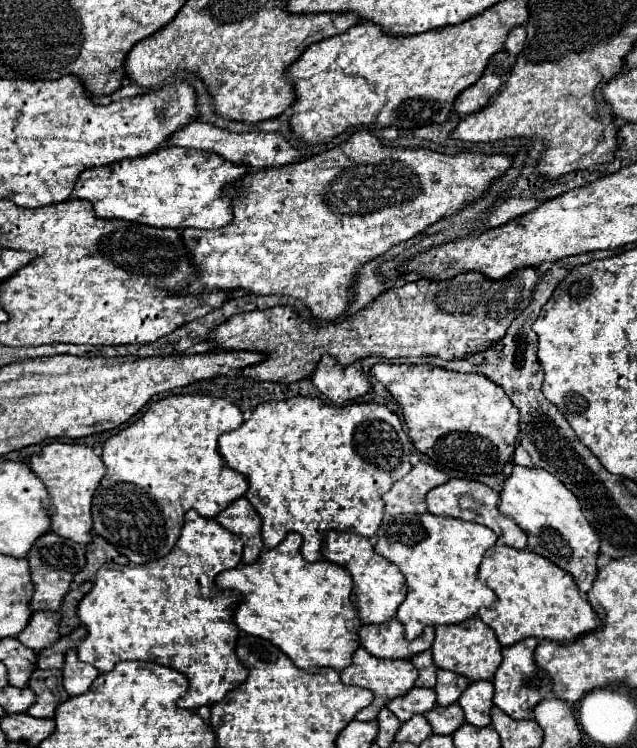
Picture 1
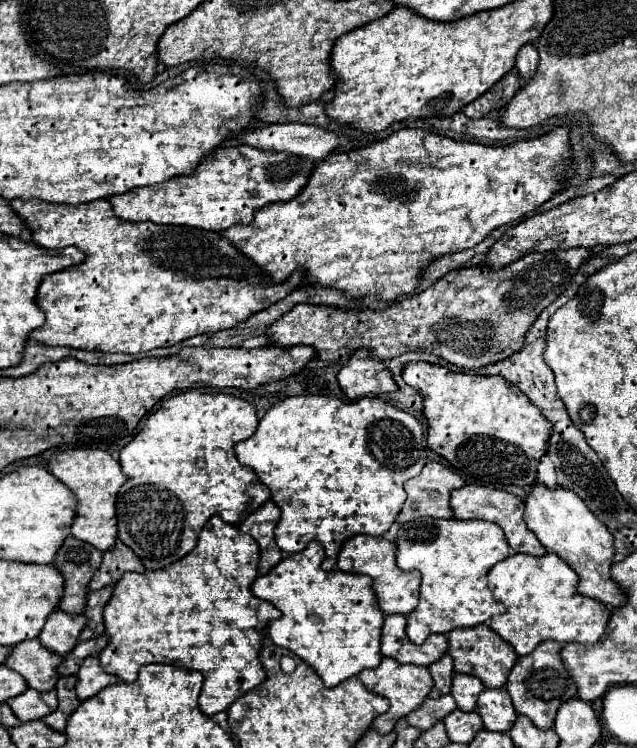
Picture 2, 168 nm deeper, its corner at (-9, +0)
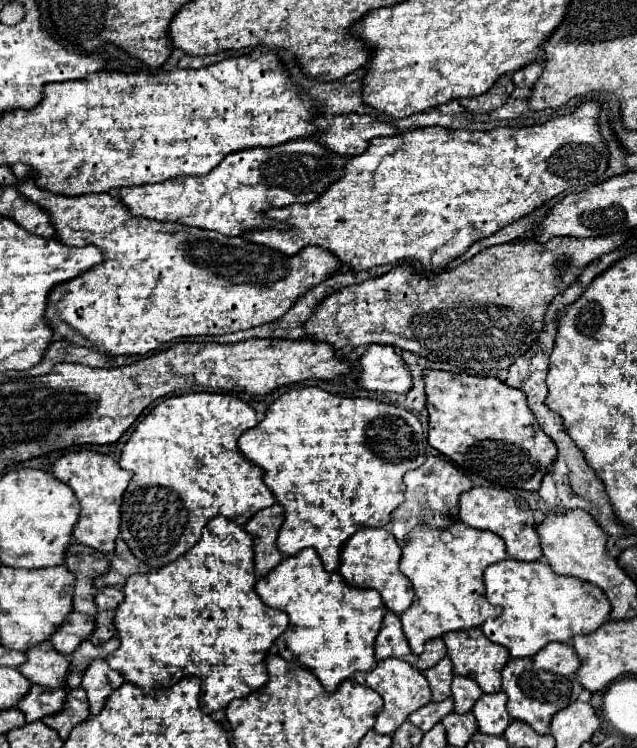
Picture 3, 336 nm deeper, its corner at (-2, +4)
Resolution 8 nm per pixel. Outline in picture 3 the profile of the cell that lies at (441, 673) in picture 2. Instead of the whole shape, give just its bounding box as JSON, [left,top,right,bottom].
[424,657,454,701]

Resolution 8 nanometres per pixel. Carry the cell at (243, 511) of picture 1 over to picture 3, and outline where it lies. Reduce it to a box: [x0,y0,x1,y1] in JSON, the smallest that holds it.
[246,503,284,575]

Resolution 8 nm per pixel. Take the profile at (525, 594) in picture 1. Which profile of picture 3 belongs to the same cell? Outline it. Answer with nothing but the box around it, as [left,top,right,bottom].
[482,559,612,657]

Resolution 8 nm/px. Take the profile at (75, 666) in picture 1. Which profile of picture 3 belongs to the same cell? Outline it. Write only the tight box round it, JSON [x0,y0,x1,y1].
[82,659,124,715]

